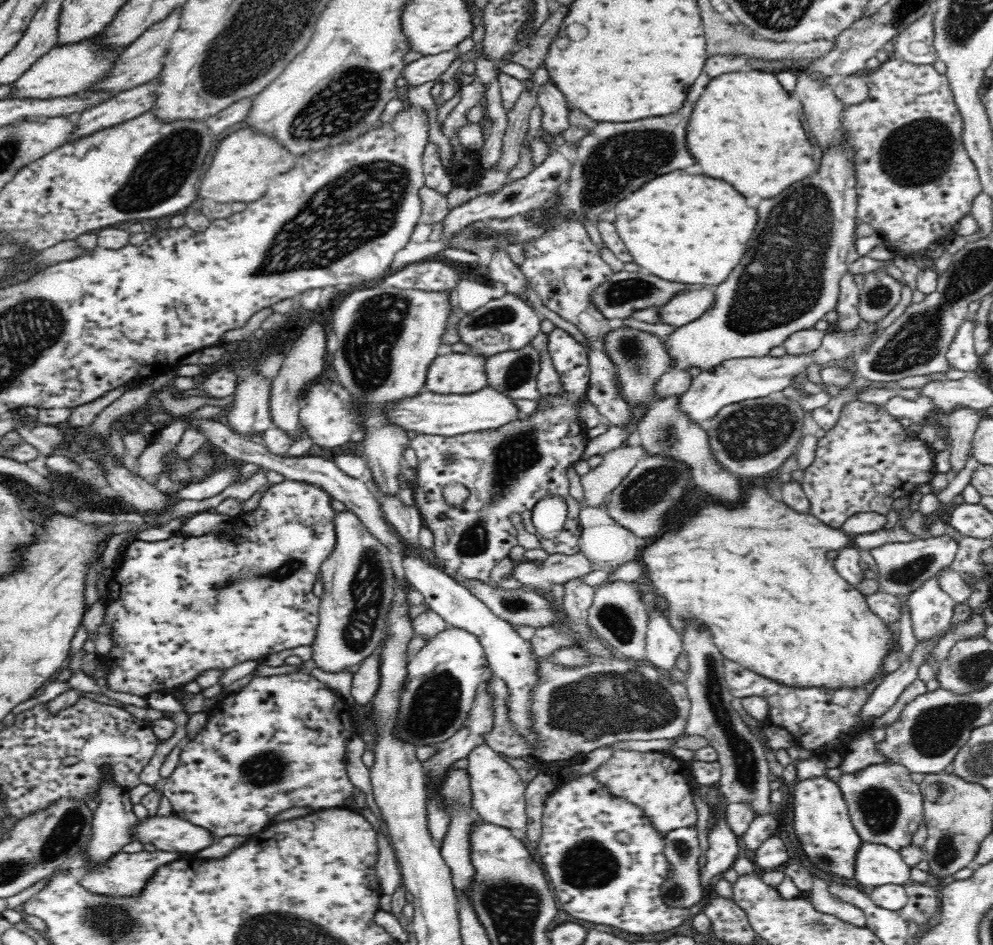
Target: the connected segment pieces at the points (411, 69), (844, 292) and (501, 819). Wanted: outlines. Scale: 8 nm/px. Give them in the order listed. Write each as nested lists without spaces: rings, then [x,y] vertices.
[[[455,49],[428,56],[428,58],[420,58],[408,64],[408,67],[404,67],[404,82],[409,86],[420,86],[430,80],[436,80],[443,72],[446,72],[446,68],[456,58],[458,58],[458,52]]]
[[[847,273],[840,280],[839,300],[835,307],[838,318],[830,324],[830,332],[850,334],[861,328],[863,320],[859,316],[859,291],[852,274]]]
[[[485,743],[472,750],[468,756],[471,806],[479,813],[482,821],[496,824],[512,830],[525,830],[528,827],[526,815],[525,792],[527,785],[522,782],[516,770],[497,753],[494,753]]]

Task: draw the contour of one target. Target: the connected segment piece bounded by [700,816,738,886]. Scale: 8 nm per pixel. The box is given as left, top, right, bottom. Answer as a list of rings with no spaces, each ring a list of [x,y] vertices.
[[[725,816],[720,824],[707,834],[709,848],[706,854],[706,865],[700,871],[702,885],[712,882],[716,874],[724,873],[738,859],[738,837],[726,825]]]

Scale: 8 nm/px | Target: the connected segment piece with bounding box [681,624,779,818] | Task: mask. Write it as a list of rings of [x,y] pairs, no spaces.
[[[686,624],[683,637],[683,652],[688,656],[690,672],[686,676],[688,696],[691,709],[686,720],[683,736],[698,734],[703,736],[714,747],[718,754],[717,762],[721,765],[721,792],[729,804],[744,803],[753,811],[755,818],[760,816],[776,816],[778,805],[772,803],[770,778],[772,775],[766,752],[760,746],[741,715],[732,706],[733,694],[729,691],[724,678],[723,661],[726,659],[720,653],[712,640],[711,633],[700,632],[694,624]]]

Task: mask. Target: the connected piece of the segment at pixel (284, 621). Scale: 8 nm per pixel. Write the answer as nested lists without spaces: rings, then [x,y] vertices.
[[[286,479],[268,489],[263,494],[256,509],[242,511],[233,517],[232,534],[227,534],[227,532],[214,534],[212,532],[212,534],[204,534],[204,536],[190,536],[177,533],[164,540],[155,542],[134,541],[130,544],[107,586],[108,602],[105,617],[102,620],[102,623],[108,627],[108,638],[111,640],[111,648],[108,654],[104,654],[102,658],[102,667],[106,671],[106,678],[104,679],[106,686],[114,692],[128,692],[128,694],[136,694],[136,696],[144,698],[153,692],[173,694],[176,689],[182,688],[189,682],[196,681],[196,678],[207,670],[225,672],[247,660],[256,660],[256,662],[262,663],[267,659],[267,656],[282,652],[282,650],[306,646],[306,644],[311,645],[316,638],[321,601],[312,590],[314,590],[314,584],[320,580],[318,574],[321,564],[332,554],[337,544],[334,523],[332,522],[335,511],[330,505],[331,499],[328,493],[322,491],[316,485]]]

